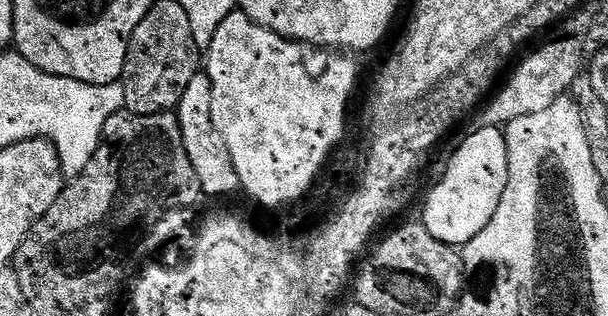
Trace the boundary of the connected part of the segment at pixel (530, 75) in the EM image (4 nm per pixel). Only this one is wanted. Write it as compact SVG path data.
M575 37L557 39L539 48L516 69L495 99L473 117L476 118L469 125L470 132L489 127L506 127L519 117L549 109L553 102L568 92L566 90L576 81L582 65L584 68L583 43Z

